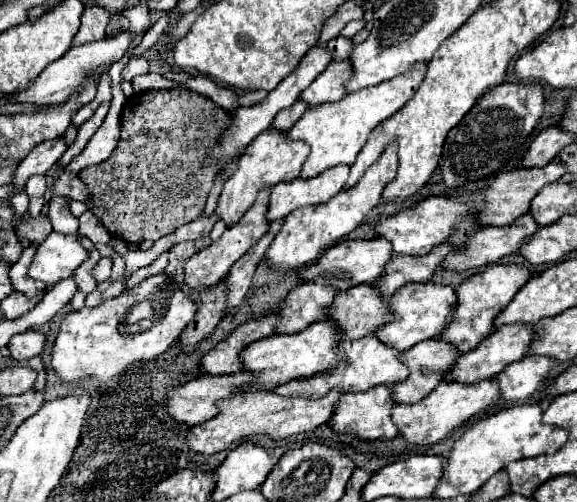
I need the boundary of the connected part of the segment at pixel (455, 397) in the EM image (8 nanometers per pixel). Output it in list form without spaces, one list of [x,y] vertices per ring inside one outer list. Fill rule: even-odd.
[[[484,379],[478,383],[442,381],[426,399],[412,403],[412,405],[396,405],[392,411],[392,419],[394,419],[400,435],[404,435],[410,443],[418,443],[418,445],[438,443],[458,425],[462,425],[476,413],[484,411],[486,407],[494,405],[498,399],[500,399],[500,387],[498,387],[496,379]]]

